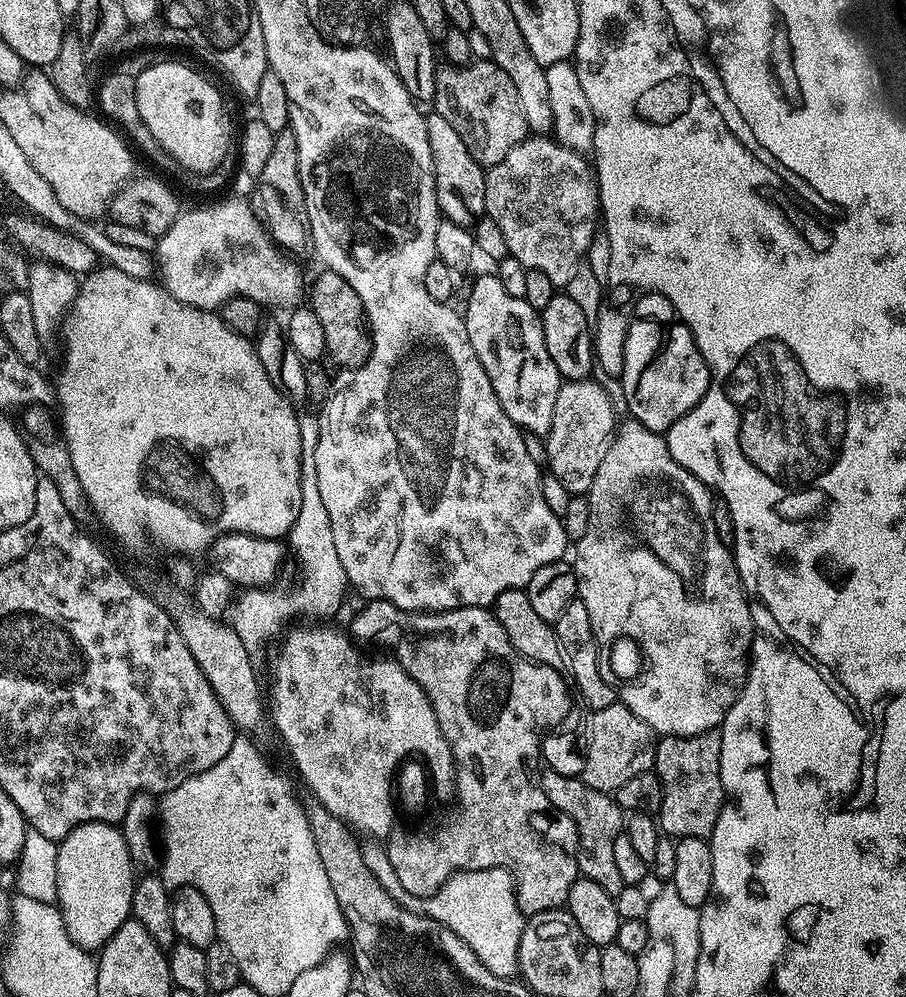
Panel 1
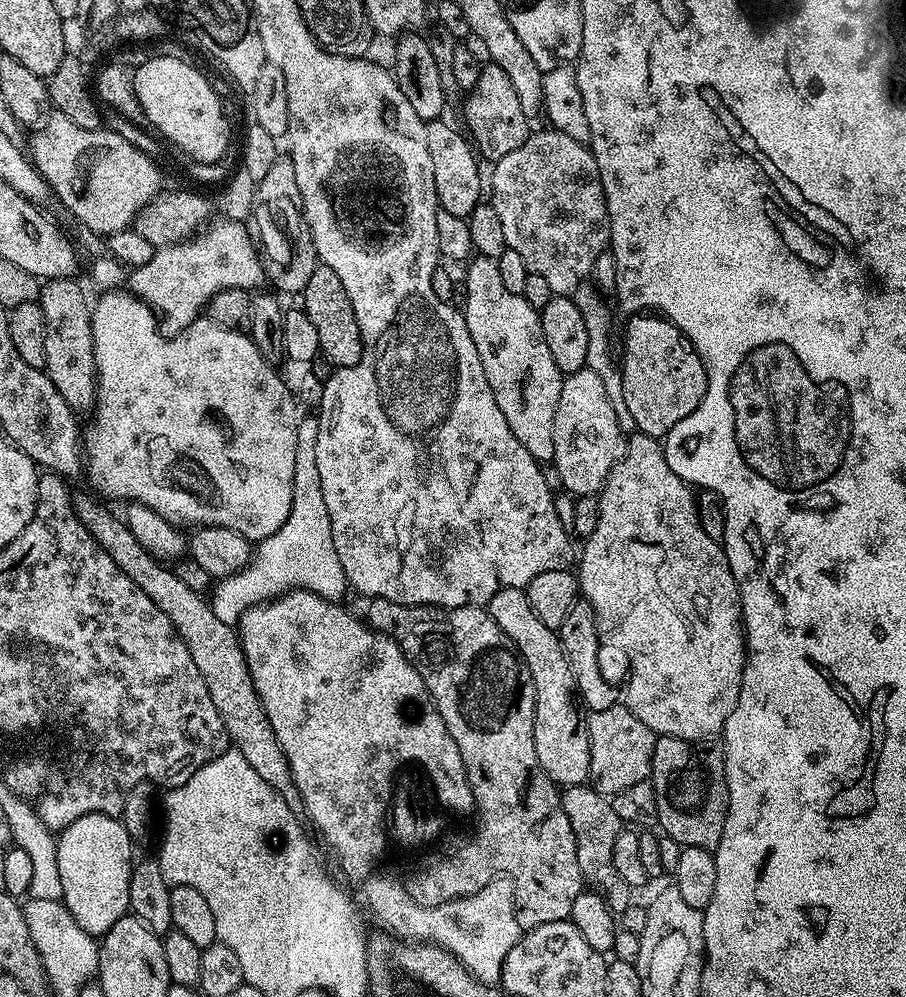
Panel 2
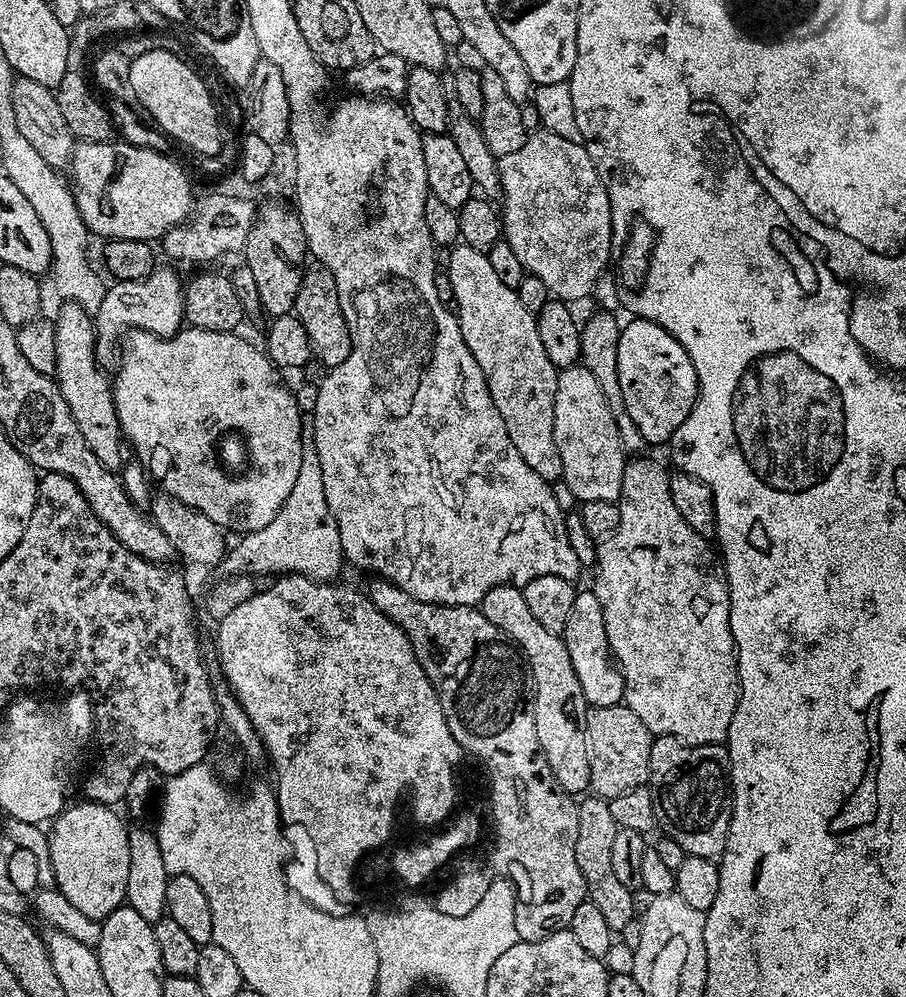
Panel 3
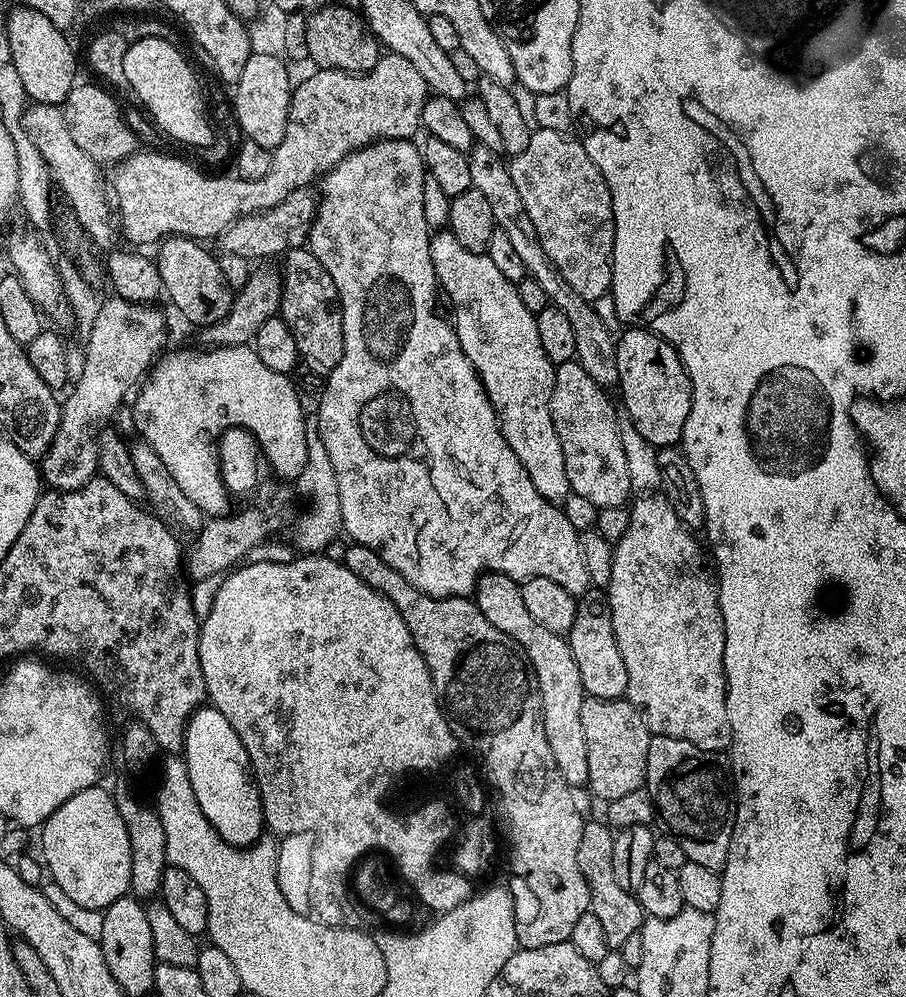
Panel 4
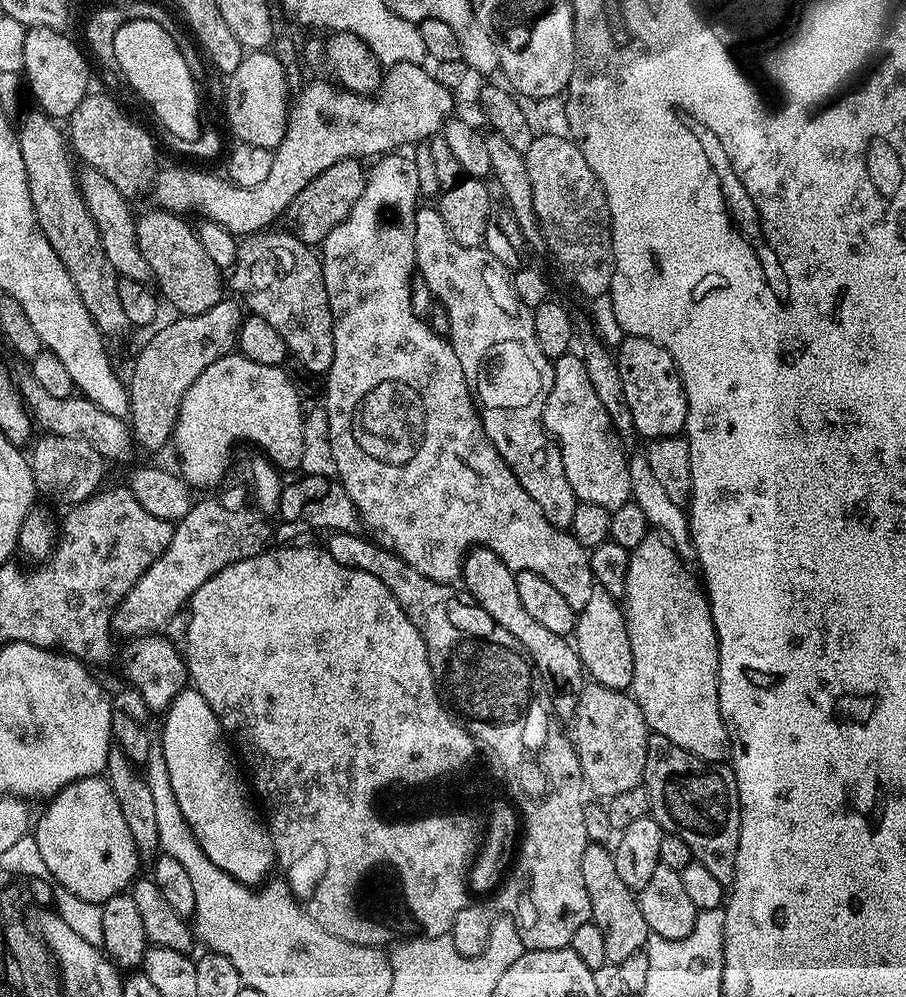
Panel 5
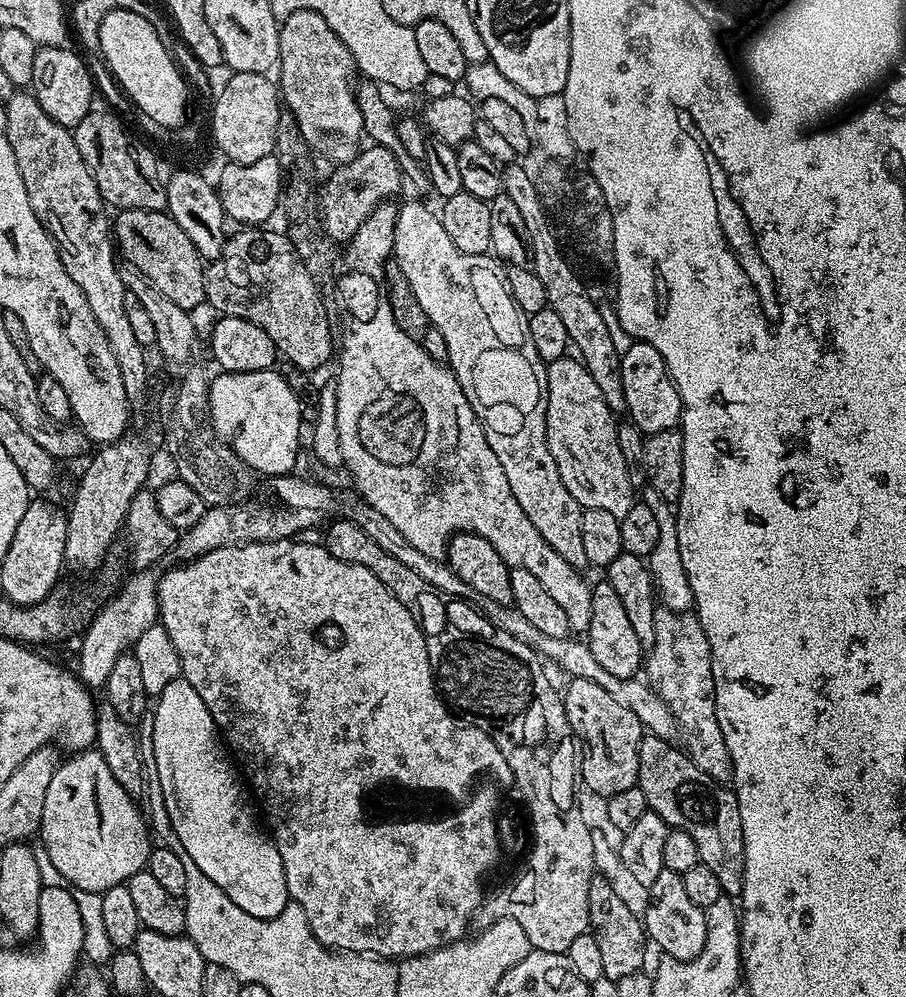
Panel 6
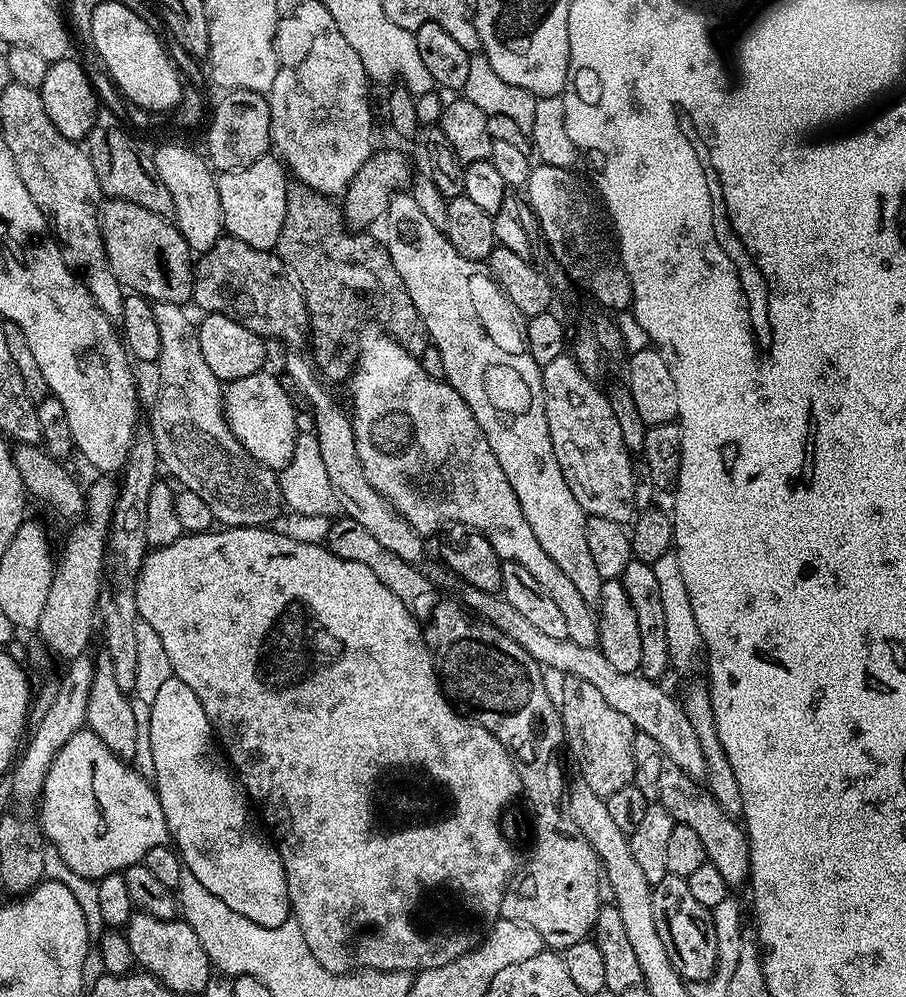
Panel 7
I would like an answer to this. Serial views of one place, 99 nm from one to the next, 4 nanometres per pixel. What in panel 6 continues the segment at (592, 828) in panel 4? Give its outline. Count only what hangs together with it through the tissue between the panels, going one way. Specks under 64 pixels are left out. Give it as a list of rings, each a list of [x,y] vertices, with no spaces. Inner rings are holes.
[[[600,874],[593,875],[588,887],[588,923],[602,954],[602,970],[606,978],[618,981],[626,978],[626,974],[634,974],[645,967],[646,933],[641,917],[632,913],[631,906],[616,893],[615,886],[603,880]]]

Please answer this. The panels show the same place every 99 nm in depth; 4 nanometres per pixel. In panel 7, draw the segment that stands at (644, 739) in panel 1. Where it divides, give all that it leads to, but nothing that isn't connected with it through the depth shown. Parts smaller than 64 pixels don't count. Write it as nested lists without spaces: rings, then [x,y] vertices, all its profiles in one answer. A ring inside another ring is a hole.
[[[565,676],[559,681],[558,711],[564,721],[567,747],[572,747],[574,755],[580,759],[579,775],[594,790],[594,794],[607,798],[614,790],[633,783],[636,778],[634,766],[634,738],[636,727],[619,710],[614,710],[601,692],[582,678]]]

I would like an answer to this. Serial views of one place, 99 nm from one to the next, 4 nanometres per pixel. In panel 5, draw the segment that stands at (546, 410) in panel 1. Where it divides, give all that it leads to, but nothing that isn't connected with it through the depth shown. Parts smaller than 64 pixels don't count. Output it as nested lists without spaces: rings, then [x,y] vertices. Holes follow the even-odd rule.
[[[417,207],[416,221],[414,222],[414,246],[416,247],[415,271],[418,273],[419,279],[420,276],[424,279],[424,281],[422,281],[423,287],[430,289],[433,297],[435,297],[439,303],[440,300],[444,303],[444,316],[448,319],[448,332],[446,331],[446,336],[452,345],[454,354],[458,354],[458,363],[462,366],[462,374],[466,378],[469,389],[474,390],[475,399],[479,401],[481,405],[484,403],[485,406],[488,407],[488,412],[486,412],[486,410],[480,412],[480,420],[484,423],[484,429],[490,438],[490,442],[494,446],[494,450],[498,450],[498,454],[502,454],[506,466],[510,466],[510,470],[518,478],[522,490],[526,490],[526,494],[530,494],[530,498],[534,498],[534,502],[538,502],[542,514],[546,514],[546,518],[552,525],[554,525],[555,528],[571,529],[574,510],[576,509],[578,501],[574,490],[570,486],[570,481],[566,478],[566,470],[562,470],[562,454],[558,450],[556,441],[553,440],[552,437],[549,436],[548,431],[544,429],[544,407],[546,406],[546,398],[550,394],[550,386],[554,386],[553,361],[548,360],[546,354],[542,354],[542,349],[538,346],[538,338],[534,338],[532,309],[525,306],[522,302],[518,302],[518,294],[514,294],[514,286],[512,285],[512,272],[506,266],[502,266],[502,262],[498,262],[498,258],[494,258],[494,254],[487,252],[484,247],[466,248],[460,246],[458,242],[451,237],[446,222],[443,221],[443,218],[435,207]]]

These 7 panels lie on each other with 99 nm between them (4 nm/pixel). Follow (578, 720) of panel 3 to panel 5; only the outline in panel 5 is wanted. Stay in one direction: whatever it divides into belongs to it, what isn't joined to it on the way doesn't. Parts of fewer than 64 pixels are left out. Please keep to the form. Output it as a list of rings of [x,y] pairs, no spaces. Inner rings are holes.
[[[471,548],[464,555],[464,564],[460,567],[460,580],[469,592],[471,603],[477,604],[506,634],[514,634],[514,638],[523,648],[525,656],[532,661],[539,677],[548,689],[548,697],[552,699],[552,710],[557,717],[570,718],[576,713],[580,692],[586,683],[586,673],[578,658],[575,647],[565,637],[544,629],[539,622],[522,607],[518,594],[516,573],[494,550],[489,548]]]

